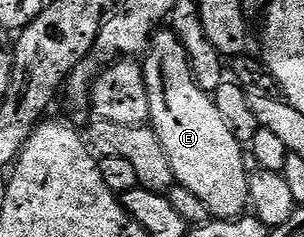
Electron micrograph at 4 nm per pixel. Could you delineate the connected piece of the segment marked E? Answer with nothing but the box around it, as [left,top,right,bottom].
[142,31,250,221]

